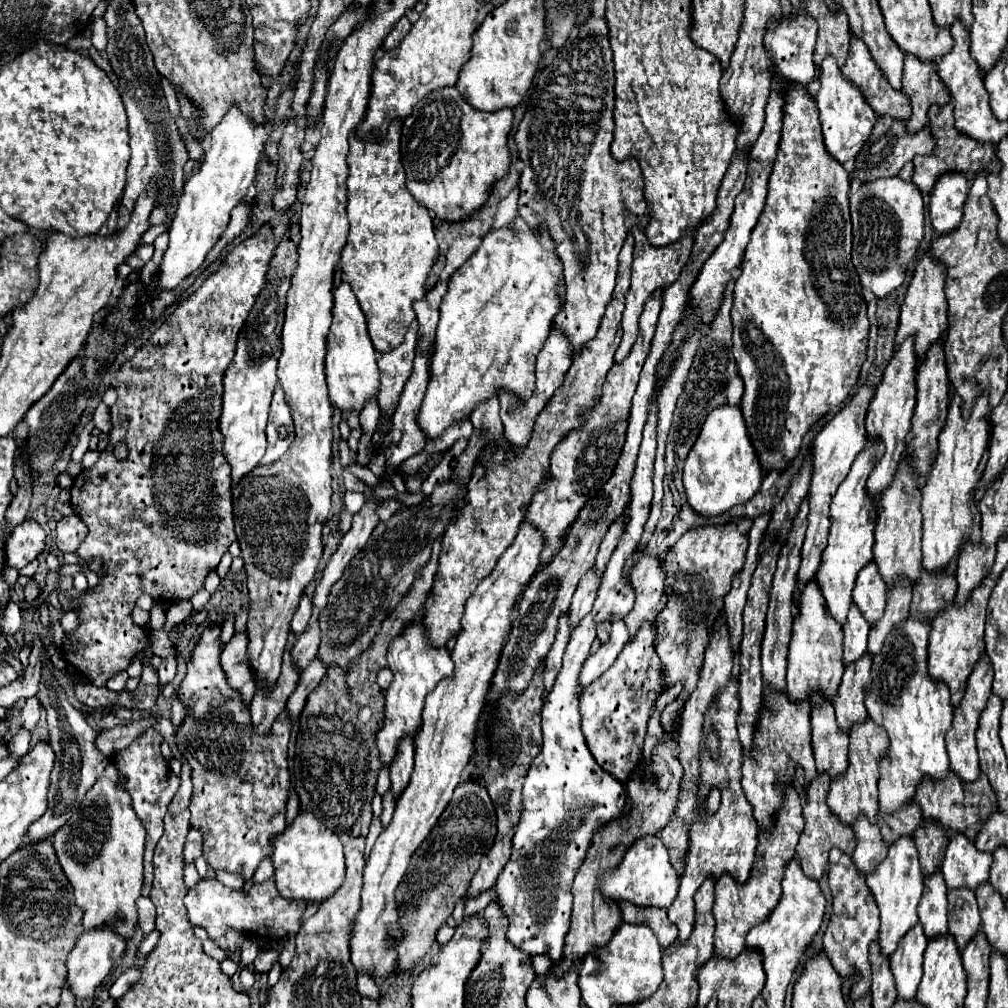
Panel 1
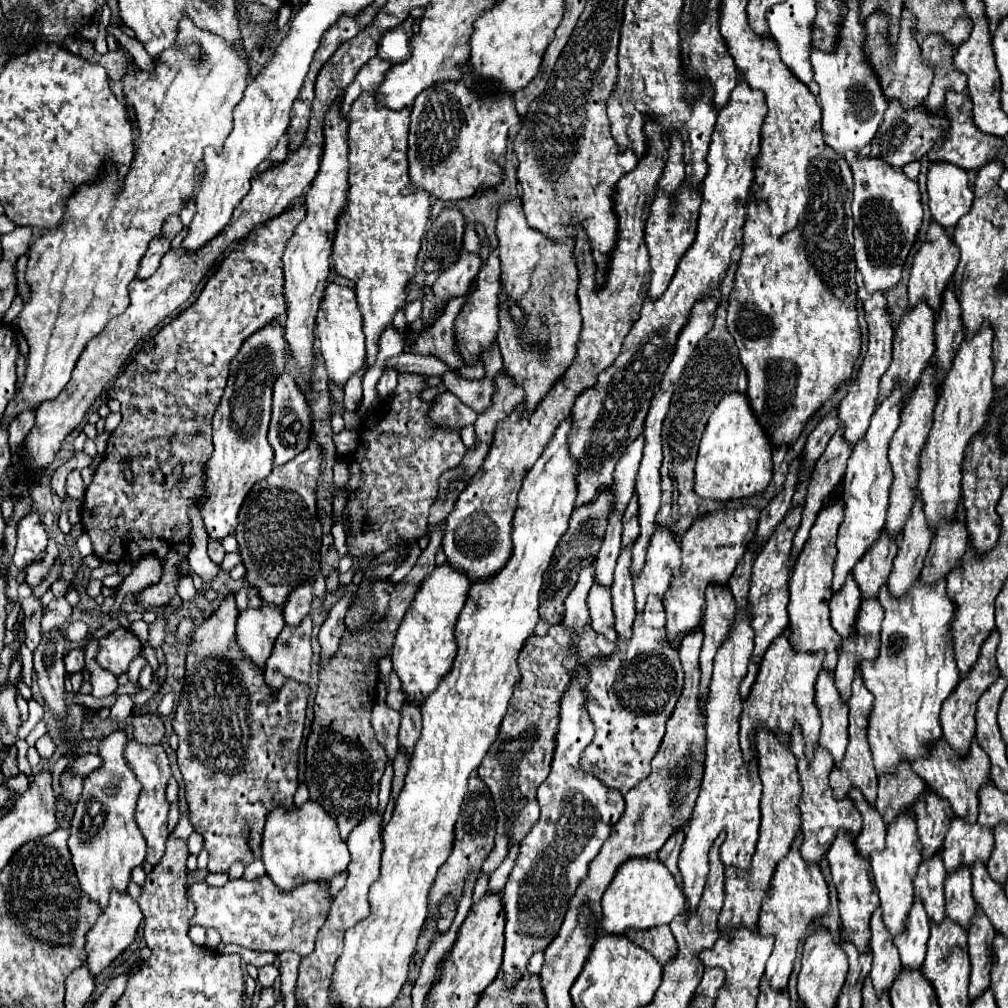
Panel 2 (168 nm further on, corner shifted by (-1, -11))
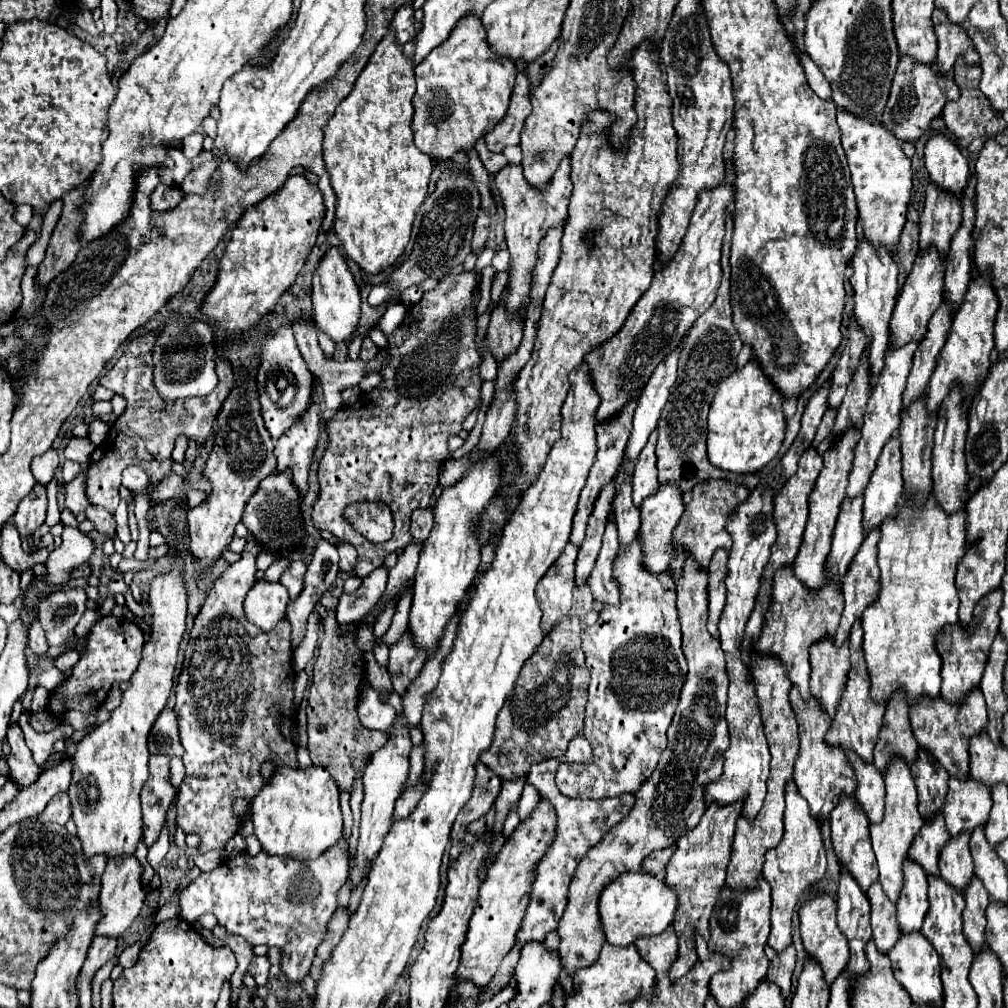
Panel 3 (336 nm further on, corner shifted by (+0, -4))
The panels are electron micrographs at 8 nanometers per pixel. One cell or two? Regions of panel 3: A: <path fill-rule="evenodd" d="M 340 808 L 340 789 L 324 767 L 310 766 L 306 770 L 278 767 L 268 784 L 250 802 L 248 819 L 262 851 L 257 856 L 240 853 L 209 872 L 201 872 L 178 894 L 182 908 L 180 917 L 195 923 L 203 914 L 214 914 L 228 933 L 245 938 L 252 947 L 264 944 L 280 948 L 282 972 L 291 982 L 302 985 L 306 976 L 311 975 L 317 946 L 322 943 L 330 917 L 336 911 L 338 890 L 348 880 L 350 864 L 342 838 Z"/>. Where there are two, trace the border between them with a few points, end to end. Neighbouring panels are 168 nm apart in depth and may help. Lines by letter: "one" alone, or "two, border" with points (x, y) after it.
A: two, border (342, 839), (315, 858), (299, 859), (270, 855), (262, 851)

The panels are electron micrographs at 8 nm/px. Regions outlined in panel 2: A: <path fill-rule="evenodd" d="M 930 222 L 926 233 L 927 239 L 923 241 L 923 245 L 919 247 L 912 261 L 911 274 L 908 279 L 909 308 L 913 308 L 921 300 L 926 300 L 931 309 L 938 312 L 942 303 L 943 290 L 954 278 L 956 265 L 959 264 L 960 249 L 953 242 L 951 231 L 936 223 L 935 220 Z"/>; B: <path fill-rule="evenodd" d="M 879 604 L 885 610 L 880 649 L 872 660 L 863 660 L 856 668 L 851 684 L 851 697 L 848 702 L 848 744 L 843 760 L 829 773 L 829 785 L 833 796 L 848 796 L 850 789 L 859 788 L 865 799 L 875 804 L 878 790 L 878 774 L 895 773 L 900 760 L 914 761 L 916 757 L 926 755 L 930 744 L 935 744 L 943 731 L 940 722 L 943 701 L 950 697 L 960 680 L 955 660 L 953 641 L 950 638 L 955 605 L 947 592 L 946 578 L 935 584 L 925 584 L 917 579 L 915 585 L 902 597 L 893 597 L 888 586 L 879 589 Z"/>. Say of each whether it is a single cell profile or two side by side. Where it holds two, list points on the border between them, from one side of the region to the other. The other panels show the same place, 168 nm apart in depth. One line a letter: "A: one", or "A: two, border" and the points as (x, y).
A: one
B: two, border (859, 667), (864, 686), (873, 698), (867, 717), (867, 741), (874, 768), (878, 773)

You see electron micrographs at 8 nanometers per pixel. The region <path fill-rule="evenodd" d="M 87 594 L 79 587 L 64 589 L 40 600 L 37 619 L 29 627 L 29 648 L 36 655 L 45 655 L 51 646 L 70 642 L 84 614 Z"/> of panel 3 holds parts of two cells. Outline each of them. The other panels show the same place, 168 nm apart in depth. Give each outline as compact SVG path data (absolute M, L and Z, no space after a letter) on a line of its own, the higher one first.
M79 587L64 589L40 600L37 620L45 632L49 647L70 642L80 617L87 609L87 601L87 594Z
M35 619L29 627L29 638L27 645L29 645L29 648L32 648L32 651L39 656L45 655L45 653L49 650L45 632L37 619Z

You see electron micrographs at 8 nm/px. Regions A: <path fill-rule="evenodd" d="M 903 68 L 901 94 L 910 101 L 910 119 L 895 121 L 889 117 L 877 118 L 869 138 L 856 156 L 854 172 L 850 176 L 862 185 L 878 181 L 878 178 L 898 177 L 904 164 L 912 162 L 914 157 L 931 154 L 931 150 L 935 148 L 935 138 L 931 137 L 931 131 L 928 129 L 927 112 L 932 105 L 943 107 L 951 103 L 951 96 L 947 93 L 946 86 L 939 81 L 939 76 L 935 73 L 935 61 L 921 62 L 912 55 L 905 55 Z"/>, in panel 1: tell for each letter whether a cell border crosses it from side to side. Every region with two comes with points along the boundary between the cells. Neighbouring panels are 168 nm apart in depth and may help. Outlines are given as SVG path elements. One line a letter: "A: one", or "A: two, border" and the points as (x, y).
A: two, border (905, 121), (904, 127), (909, 133), (915, 133), (923, 126), (927, 126)

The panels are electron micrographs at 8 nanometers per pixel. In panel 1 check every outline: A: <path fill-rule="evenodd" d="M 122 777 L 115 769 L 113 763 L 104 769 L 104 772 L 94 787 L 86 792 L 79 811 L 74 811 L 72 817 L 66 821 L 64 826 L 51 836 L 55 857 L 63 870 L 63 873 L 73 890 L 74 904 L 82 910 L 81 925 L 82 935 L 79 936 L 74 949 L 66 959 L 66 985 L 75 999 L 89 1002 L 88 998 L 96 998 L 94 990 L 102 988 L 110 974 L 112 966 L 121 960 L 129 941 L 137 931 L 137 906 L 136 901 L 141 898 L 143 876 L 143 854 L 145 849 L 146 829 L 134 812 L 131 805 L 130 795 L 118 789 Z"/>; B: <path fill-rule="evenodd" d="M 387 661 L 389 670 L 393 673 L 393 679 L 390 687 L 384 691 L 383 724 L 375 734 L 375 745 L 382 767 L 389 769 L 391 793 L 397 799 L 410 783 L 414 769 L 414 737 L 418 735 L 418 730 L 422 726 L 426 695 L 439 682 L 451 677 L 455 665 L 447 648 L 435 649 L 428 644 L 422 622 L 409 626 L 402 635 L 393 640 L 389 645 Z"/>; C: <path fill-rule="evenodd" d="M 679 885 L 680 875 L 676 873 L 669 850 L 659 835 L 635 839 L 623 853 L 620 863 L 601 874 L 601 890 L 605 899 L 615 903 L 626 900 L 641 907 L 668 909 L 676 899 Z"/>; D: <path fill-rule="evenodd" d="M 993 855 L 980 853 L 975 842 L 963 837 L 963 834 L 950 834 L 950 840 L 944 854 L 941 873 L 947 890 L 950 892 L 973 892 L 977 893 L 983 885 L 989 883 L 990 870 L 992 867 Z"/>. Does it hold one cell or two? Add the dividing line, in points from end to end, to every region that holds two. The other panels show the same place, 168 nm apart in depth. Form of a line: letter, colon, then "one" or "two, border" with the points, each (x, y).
A: two, border (83, 931), (105, 925), (125, 941)
B: two, border (413, 738), (406, 735), (399, 742), (397, 753), (389, 768)
C: one
D: one

